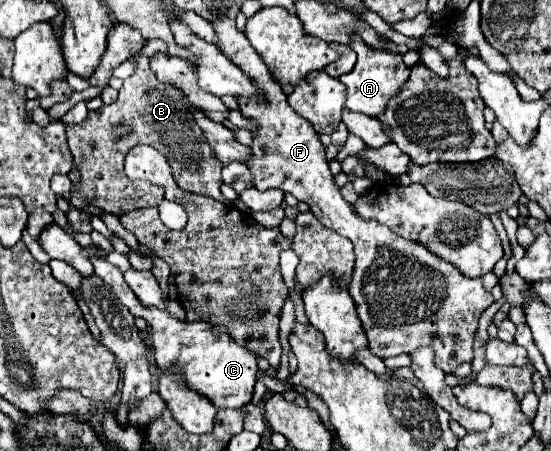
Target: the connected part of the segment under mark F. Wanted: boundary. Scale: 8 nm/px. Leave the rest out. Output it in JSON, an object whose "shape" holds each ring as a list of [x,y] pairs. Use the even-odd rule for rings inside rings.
{"shape":[[[223,18],[213,20],[211,24],[215,28],[215,40],[221,44],[221,52],[253,80],[265,98],[263,102],[239,100],[243,116],[251,116],[259,124],[251,144],[253,160],[249,162],[253,186],[259,190],[281,188],[283,192],[291,192],[313,210],[323,226],[353,242],[357,262],[349,294],[357,304],[359,320],[369,338],[369,350],[379,358],[387,358],[411,352],[417,346],[431,346],[439,368],[447,374],[461,362],[471,362],[477,322],[493,302],[493,296],[483,288],[483,280],[463,276],[451,262],[441,260],[423,248],[423,244],[395,236],[395,232],[377,220],[363,220],[353,204],[341,196],[327,160],[323,158],[325,148],[319,142],[319,134],[289,106],[287,96],[271,78],[259,54],[235,28],[235,20]],[[451,336],[459,336],[459,340],[455,342]]]}

